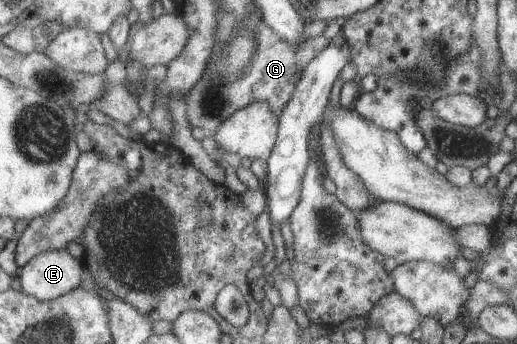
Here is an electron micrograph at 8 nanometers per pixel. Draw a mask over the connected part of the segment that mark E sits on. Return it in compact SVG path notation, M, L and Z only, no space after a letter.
M67 249L41 253L20 269L18 288L29 296L50 301L83 288L85 271L83 260L77 260Z

